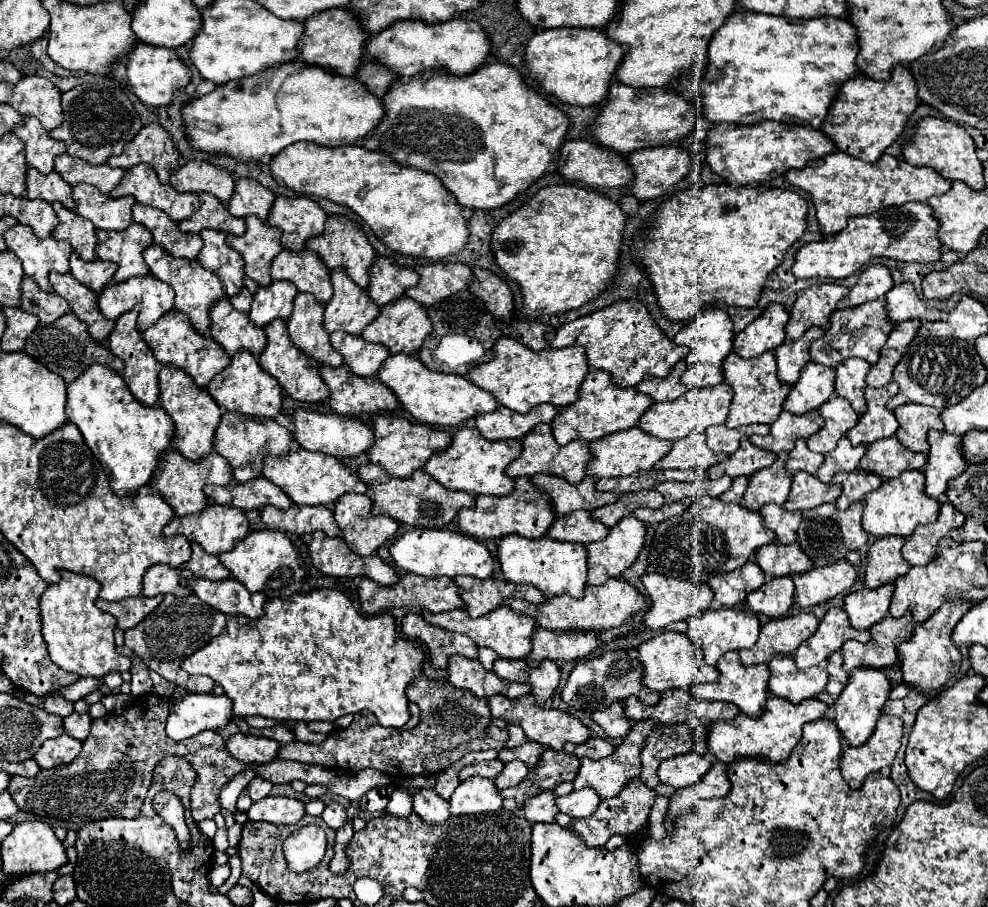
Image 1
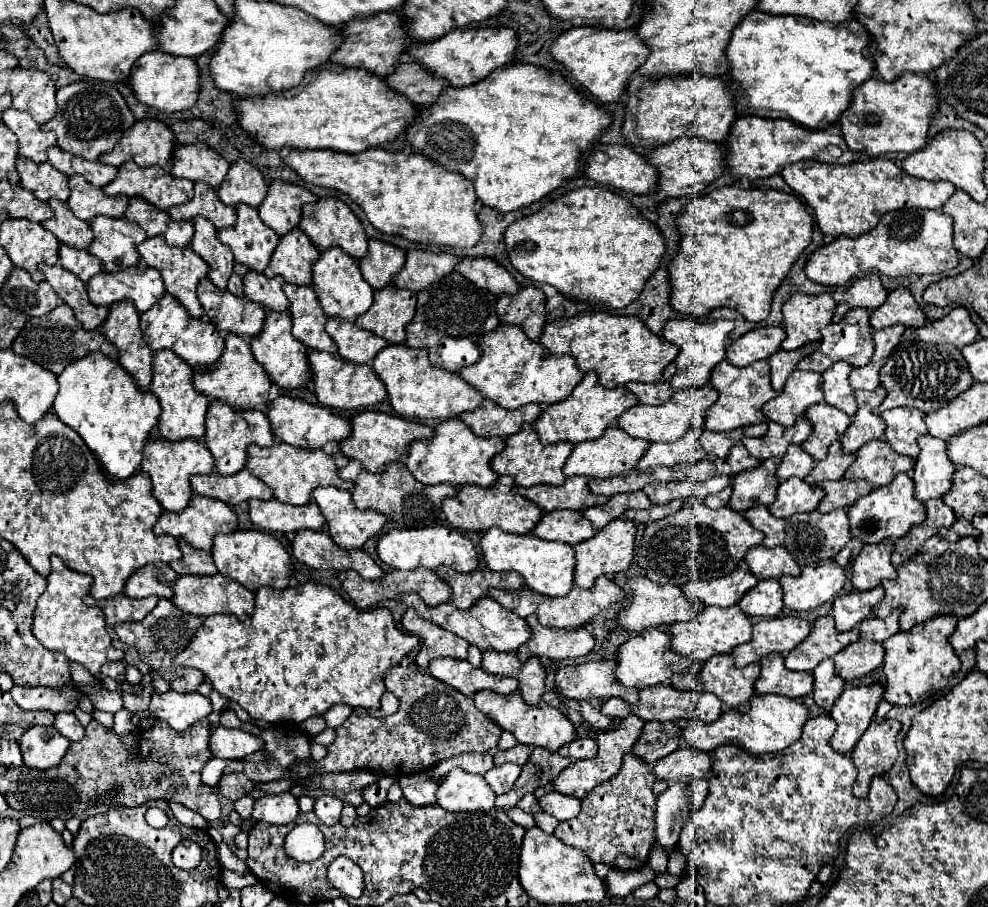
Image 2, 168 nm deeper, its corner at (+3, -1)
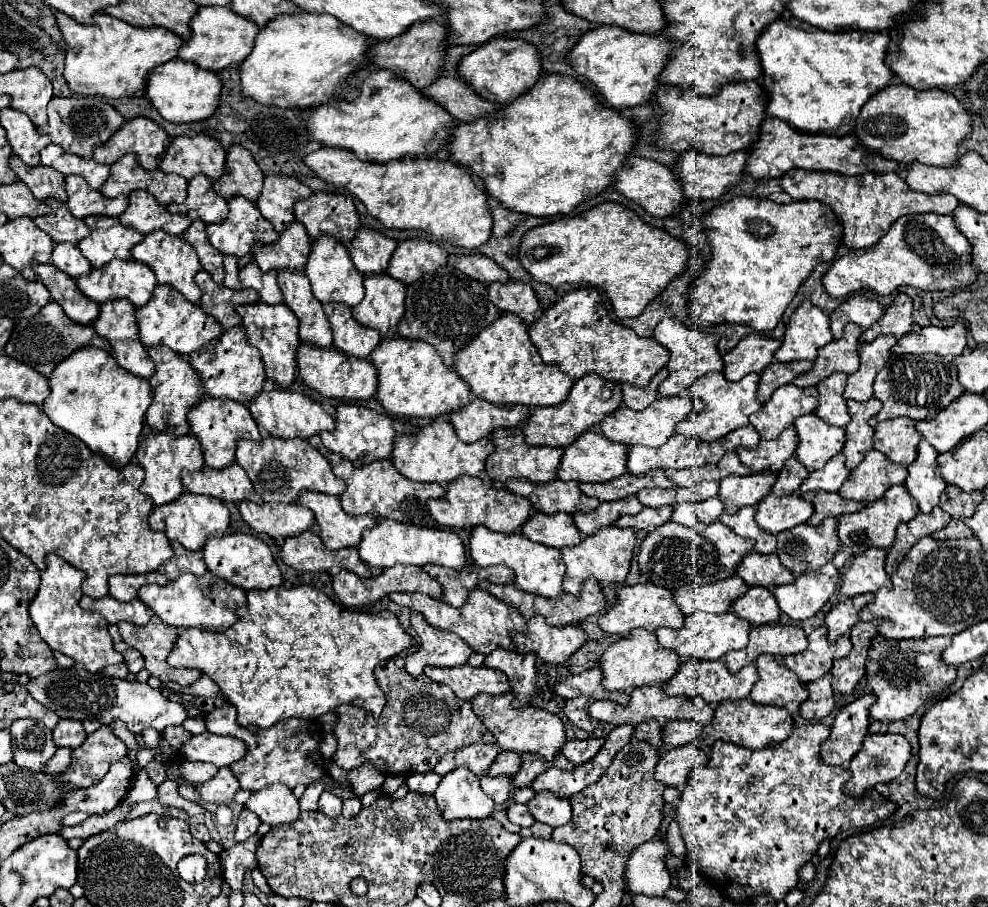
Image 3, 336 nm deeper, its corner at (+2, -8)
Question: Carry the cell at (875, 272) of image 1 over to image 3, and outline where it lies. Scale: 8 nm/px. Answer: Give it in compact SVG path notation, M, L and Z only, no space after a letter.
M852 296L844 300L832 314L830 314L830 330L834 338L842 336L842 330L848 322L854 322L862 328L870 328L880 316L884 314L882 306L874 298L866 296Z

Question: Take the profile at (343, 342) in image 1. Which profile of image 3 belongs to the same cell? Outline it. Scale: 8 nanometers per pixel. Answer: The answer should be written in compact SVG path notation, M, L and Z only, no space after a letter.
M326 304L324 312L332 324L334 346L354 358L368 358L380 344L380 334L358 324L346 304Z

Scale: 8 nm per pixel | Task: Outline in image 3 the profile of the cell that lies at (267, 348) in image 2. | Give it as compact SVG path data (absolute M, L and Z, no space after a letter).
M252 304L252 306L238 306L238 314L242 316L242 326L248 338L248 344L258 348L262 362L264 362L264 370L266 376L272 378L280 388L290 388L294 384L294 374L296 374L296 352L300 346L300 338L298 338L298 318L294 316L294 312L290 312L290 308L286 308L284 304Z

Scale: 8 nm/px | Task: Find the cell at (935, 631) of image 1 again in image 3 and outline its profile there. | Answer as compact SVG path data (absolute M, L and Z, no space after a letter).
M876 636L872 642L872 652L868 656L866 680L876 696L876 702L870 708L872 720L904 720L912 716L928 698L940 694L956 680L956 668L942 662L942 652L950 646L950 636L922 638L914 640L908 648L902 642L892 642L884 636Z

